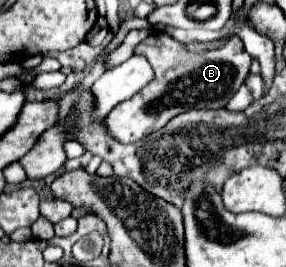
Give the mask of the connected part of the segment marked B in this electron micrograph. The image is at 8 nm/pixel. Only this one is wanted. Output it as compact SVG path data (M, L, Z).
M160 30L152 32L142 44L138 44L136 54L144 54L150 60L156 78L144 86L144 90L118 104L106 116L110 136L120 142L136 142L154 130L160 130L170 118L192 108L224 108L232 94L236 94L236 90L244 84L252 62L252 56L244 50L244 44L238 36L232 36L224 46L216 50L190 52L182 42Z

